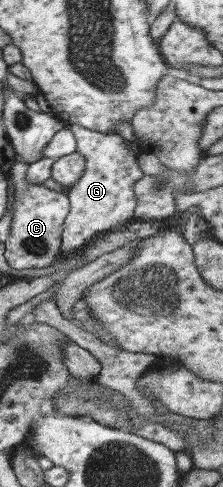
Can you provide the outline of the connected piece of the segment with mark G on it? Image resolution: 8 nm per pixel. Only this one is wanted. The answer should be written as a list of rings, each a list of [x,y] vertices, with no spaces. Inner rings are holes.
[[[65,125],[73,133],[76,152],[83,156],[84,172],[75,184],[67,189],[69,212],[63,222],[60,235],[60,259],[71,259],[79,253],[87,243],[105,231],[115,227],[123,227],[125,222],[136,221],[136,207],[133,183],[139,181],[143,172],[137,164],[137,153],[126,147],[124,140],[113,133],[88,131],[79,125]]]

